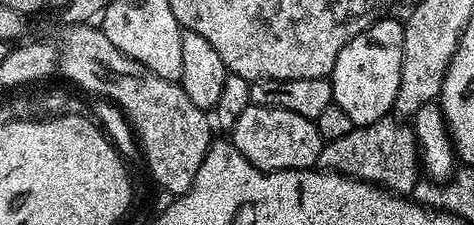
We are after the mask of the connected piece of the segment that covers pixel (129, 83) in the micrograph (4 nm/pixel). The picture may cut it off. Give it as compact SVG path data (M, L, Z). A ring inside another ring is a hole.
M71 25L68 30L62 38L60 74L68 81L75 82L80 89L87 90L91 96L109 99L117 105L129 119L141 147L144 166L159 182L157 185L175 196L186 194L196 180L196 172L200 172L200 164L204 164L204 156L212 148L212 127L207 111L196 108L178 82L164 80L156 76L156 72L144 68L144 64L124 56L124 52L120 52L120 48L116 48L116 44L112 44L112 40L108 40L108 36L104 36L97 25Z

